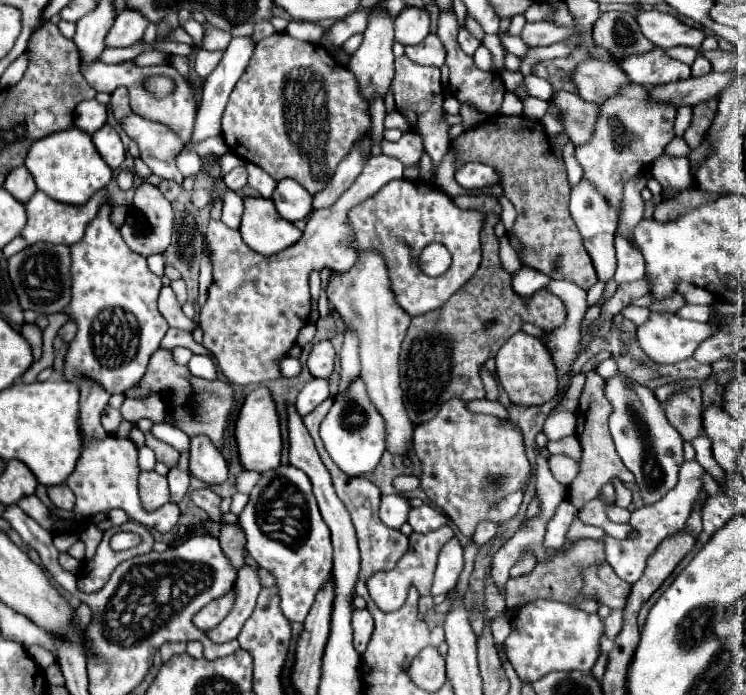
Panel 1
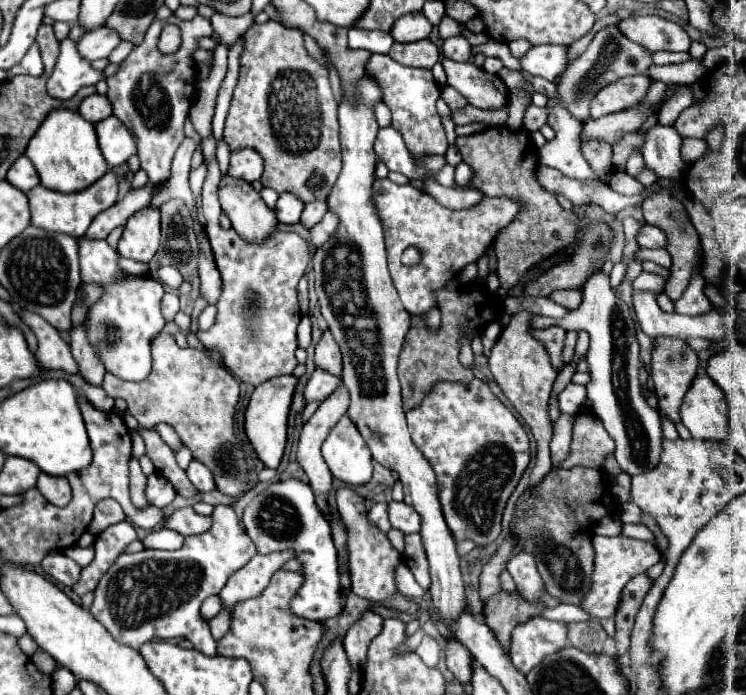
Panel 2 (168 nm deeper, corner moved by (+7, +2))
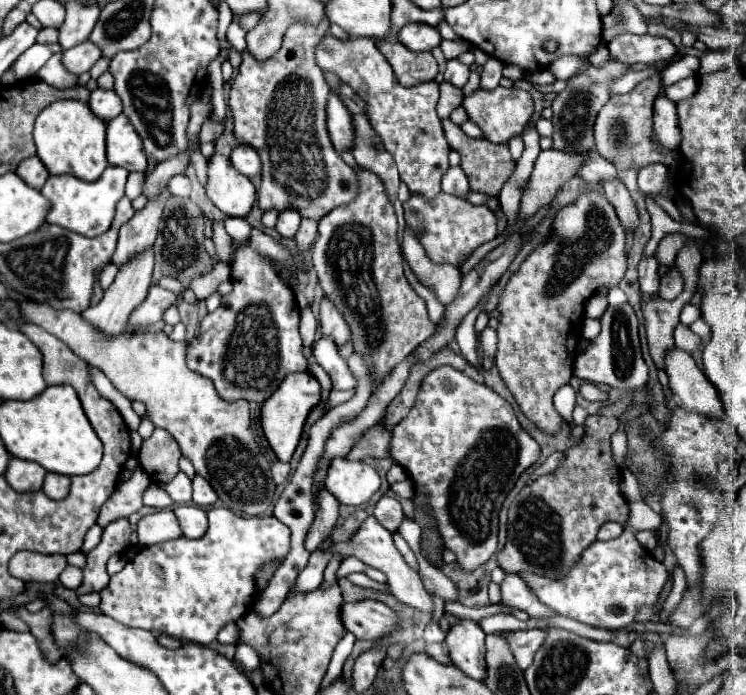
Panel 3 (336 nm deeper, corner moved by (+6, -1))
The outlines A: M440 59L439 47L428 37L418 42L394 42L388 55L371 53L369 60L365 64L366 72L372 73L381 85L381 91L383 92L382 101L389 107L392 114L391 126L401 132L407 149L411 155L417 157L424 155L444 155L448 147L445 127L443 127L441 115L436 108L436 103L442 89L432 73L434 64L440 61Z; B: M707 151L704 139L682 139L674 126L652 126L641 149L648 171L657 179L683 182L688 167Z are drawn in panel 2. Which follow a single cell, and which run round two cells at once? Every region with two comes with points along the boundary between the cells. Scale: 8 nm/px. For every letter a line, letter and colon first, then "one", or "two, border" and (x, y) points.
A: two, border (387, 55), (390, 55), (404, 65), (431, 69)
B: two, border (682, 139), (679, 149), (680, 156), (688, 166)

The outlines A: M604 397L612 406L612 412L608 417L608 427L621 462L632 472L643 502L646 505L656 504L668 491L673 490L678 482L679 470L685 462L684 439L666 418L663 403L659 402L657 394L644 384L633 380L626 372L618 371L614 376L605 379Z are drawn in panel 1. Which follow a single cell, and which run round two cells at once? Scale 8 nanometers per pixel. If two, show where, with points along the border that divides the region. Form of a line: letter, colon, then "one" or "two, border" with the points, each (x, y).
A: one

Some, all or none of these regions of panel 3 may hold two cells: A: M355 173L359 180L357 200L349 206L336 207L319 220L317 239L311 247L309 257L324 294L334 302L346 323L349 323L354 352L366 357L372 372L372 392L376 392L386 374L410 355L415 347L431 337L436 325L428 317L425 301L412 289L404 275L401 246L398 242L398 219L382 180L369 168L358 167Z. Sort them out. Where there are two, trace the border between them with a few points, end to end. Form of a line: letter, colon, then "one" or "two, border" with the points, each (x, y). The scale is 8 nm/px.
A: one

